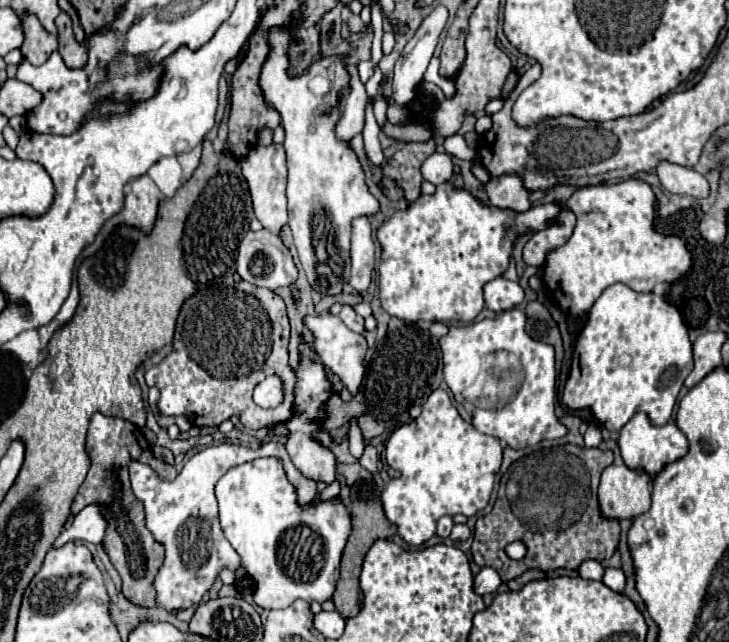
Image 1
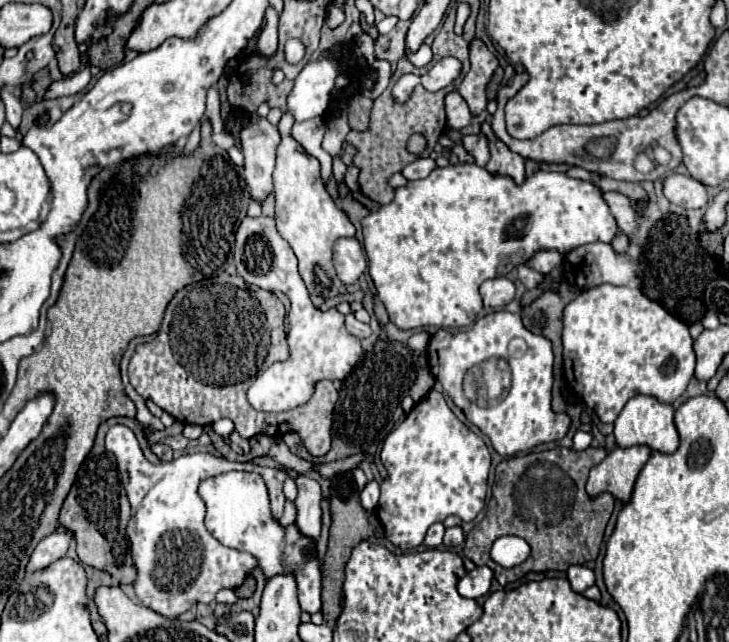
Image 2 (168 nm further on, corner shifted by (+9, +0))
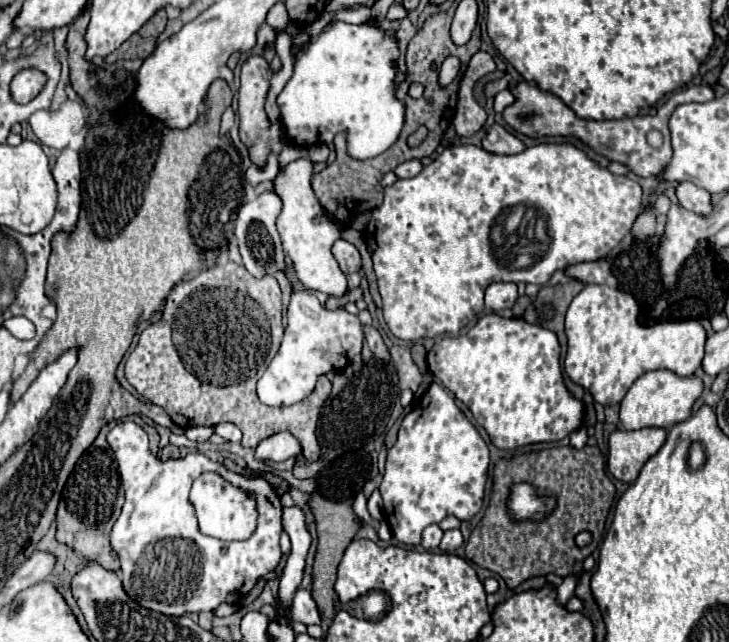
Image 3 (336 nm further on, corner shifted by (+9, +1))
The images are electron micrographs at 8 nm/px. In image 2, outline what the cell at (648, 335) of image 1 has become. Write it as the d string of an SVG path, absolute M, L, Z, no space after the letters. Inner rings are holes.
M610 283L592 287L582 291L574 301L570 301L564 309L564 355L572 361L574 373L574 389L582 397L582 401L592 407L602 423L614 423L626 401L638 393L654 395L664 403L676 401L688 387L694 377L694 339L690 337L688 325L666 313L658 303L650 301L636 287L616 287Z

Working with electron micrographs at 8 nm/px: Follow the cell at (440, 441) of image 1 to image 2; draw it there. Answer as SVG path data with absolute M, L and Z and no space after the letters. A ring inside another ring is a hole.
M430 391L414 409L406 415L406 419L386 437L382 447L382 463L388 471L388 479L380 483L380 501L376 513L386 529L386 537L400 547L416 549L426 535L426 529L432 523L442 523L448 515L456 515L462 521L472 521L484 507L484 499L488 491L490 471L490 453L484 445L482 437L470 431L448 407L444 395L440 391Z

